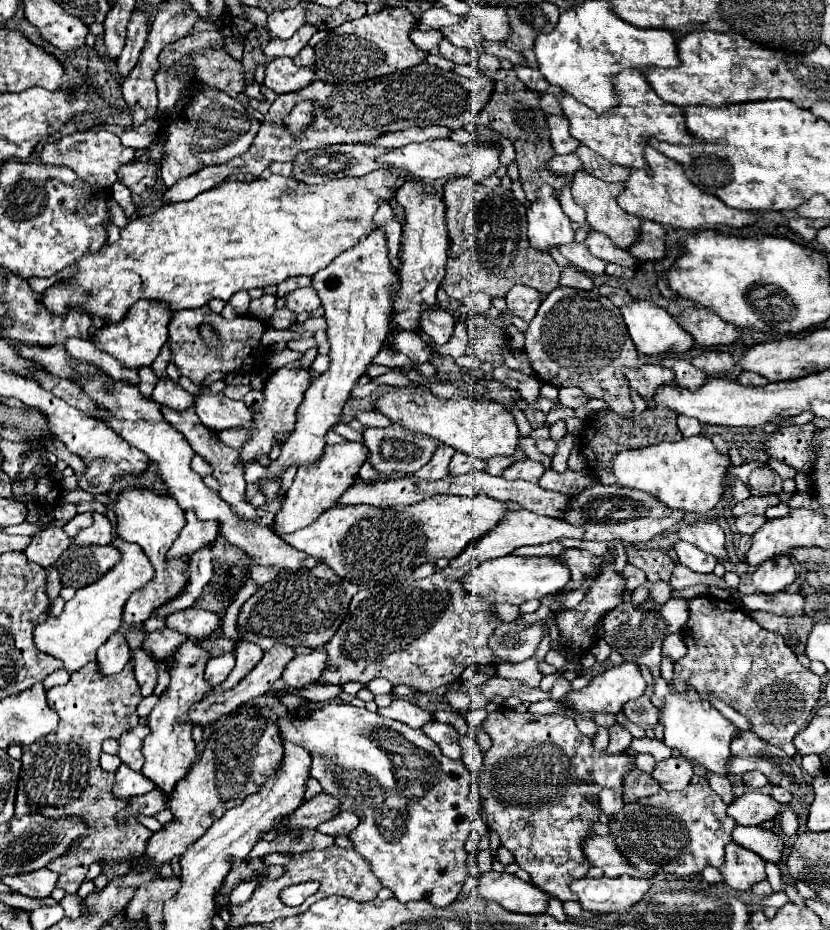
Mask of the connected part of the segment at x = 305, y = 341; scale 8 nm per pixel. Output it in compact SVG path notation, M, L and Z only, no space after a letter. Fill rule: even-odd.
M298 338L298 340L290 340L288 342L288 348L290 350L298 350L298 352L306 352L308 348L314 348L314 346L318 346L314 338Z

